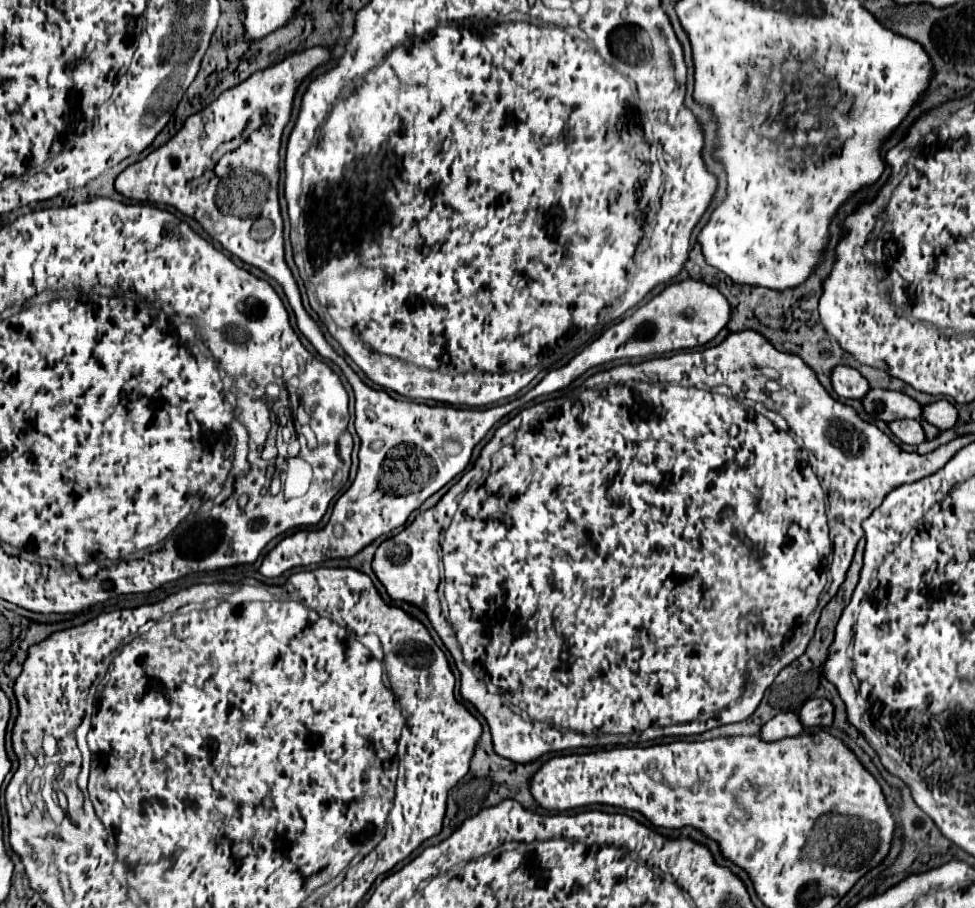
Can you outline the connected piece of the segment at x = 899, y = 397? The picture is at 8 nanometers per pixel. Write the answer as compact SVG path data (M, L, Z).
M872 389L862 399L862 405L870 415L886 423L896 421L896 419L920 419L922 415L922 405L900 391Z

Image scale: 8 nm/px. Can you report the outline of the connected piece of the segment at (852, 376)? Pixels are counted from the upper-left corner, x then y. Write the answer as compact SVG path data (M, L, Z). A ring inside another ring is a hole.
M844 365L832 371L832 385L834 391L846 399L862 399L870 391L868 381L856 369Z

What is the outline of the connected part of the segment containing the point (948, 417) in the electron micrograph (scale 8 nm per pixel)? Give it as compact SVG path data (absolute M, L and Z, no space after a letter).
M942 399L942 401L926 405L924 407L924 417L926 417L928 423L932 423L940 431L944 431L944 429L952 429L956 425L956 421L958 421L958 409L950 401Z

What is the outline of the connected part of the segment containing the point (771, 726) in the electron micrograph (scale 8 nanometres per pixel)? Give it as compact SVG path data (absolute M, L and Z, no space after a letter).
M786 711L786 713L770 719L770 723L766 723L766 727L762 727L760 737L764 737L766 741L778 741L784 737L796 737L802 731L804 731L804 725L802 725L798 713Z

